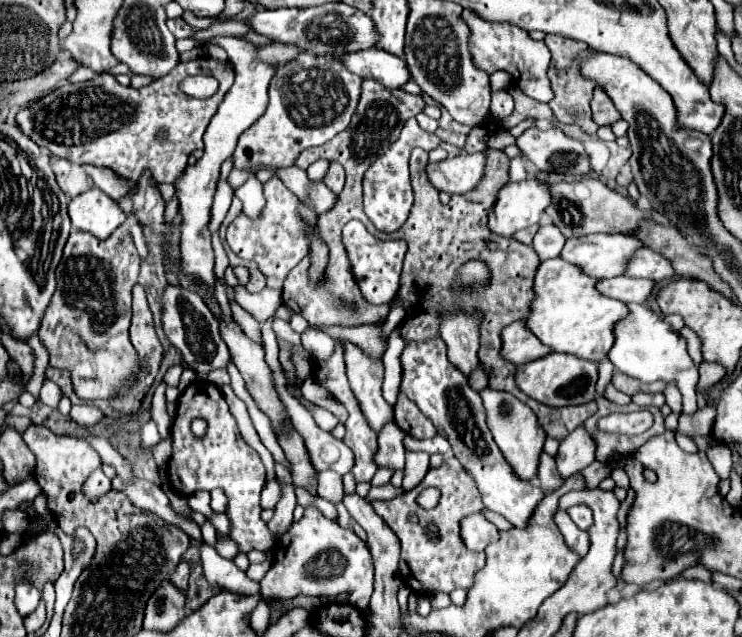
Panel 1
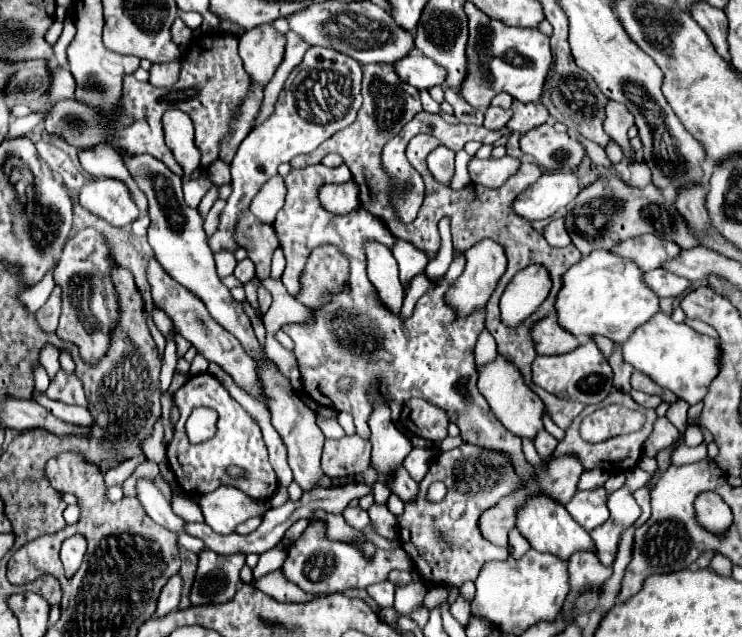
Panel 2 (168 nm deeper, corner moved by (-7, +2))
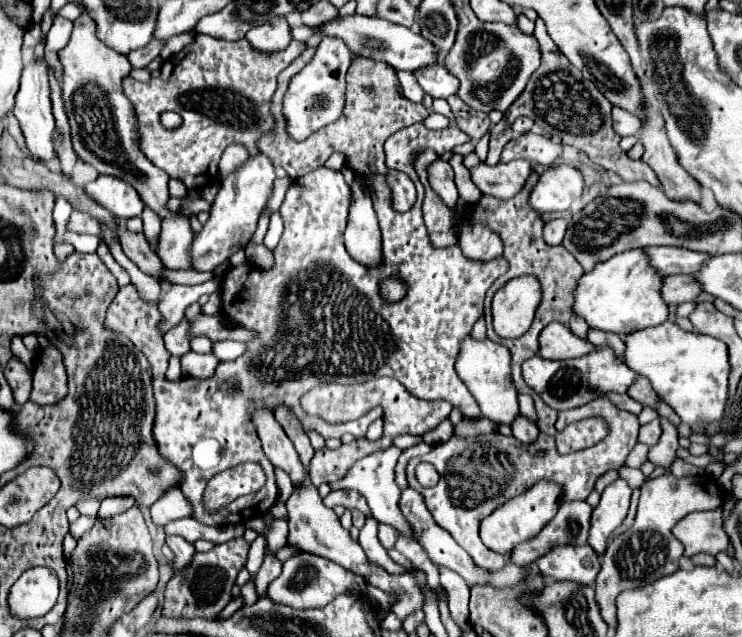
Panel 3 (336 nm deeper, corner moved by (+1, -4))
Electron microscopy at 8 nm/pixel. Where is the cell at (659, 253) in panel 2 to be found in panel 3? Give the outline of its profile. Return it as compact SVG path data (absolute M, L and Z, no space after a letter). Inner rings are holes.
M648 246L642 250L644 250L650 266L662 276L696 274L696 270L700 270L700 264L710 258L708 254L672 248L672 246Z

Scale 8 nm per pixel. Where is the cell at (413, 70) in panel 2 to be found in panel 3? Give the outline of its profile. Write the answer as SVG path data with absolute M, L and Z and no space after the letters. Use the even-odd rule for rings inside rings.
M432 64L420 70L414 70L416 82L418 86L430 94L432 98L448 98L452 94L456 94L458 90L458 78L452 76L444 66L440 64Z

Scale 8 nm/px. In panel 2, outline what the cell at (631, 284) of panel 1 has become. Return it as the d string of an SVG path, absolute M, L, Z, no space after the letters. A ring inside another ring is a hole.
M658 268L658 270L652 270L652 272L646 272L644 276L646 284L660 296L660 298L666 298L666 296L680 296L684 294L686 290L692 288L692 282L682 278L682 276L676 276L664 268Z

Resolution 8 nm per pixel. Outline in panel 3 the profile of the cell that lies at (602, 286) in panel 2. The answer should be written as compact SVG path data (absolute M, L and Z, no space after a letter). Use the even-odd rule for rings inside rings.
M628 250L596 264L592 272L580 276L574 290L572 312L584 318L590 328L626 336L638 328L658 326L668 318L668 308L660 298L660 286L662 276L656 274L652 266L648 266L642 250Z

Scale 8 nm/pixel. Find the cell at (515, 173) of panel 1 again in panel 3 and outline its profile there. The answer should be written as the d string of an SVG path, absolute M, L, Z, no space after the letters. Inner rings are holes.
M536 20L536 30L534 36L540 42L540 50L542 50L542 64L540 68L532 74L526 90L520 94L520 98L504 112L504 118L490 128L490 152L486 158L488 166L496 166L500 162L502 150L506 146L506 142L510 140L510 126L512 122L522 116L522 114L538 114L538 126L546 132L546 134L554 134L556 138L566 138L568 132L568 144L576 146L578 150L586 152L588 158L598 164L604 170L612 170L616 172L624 182L636 182L636 180L646 180L652 186L660 186L656 174L652 172L652 168L648 164L644 164L642 160L632 160L628 158L628 154L618 146L620 136L614 134L612 130L612 120L610 120L610 110L612 104L604 98L604 94L600 94L600 90L596 90L594 82L588 82L570 62L568 58L564 58L564 54L560 54L558 46L554 44L554 40L548 36L546 32L546 24L544 20Z

